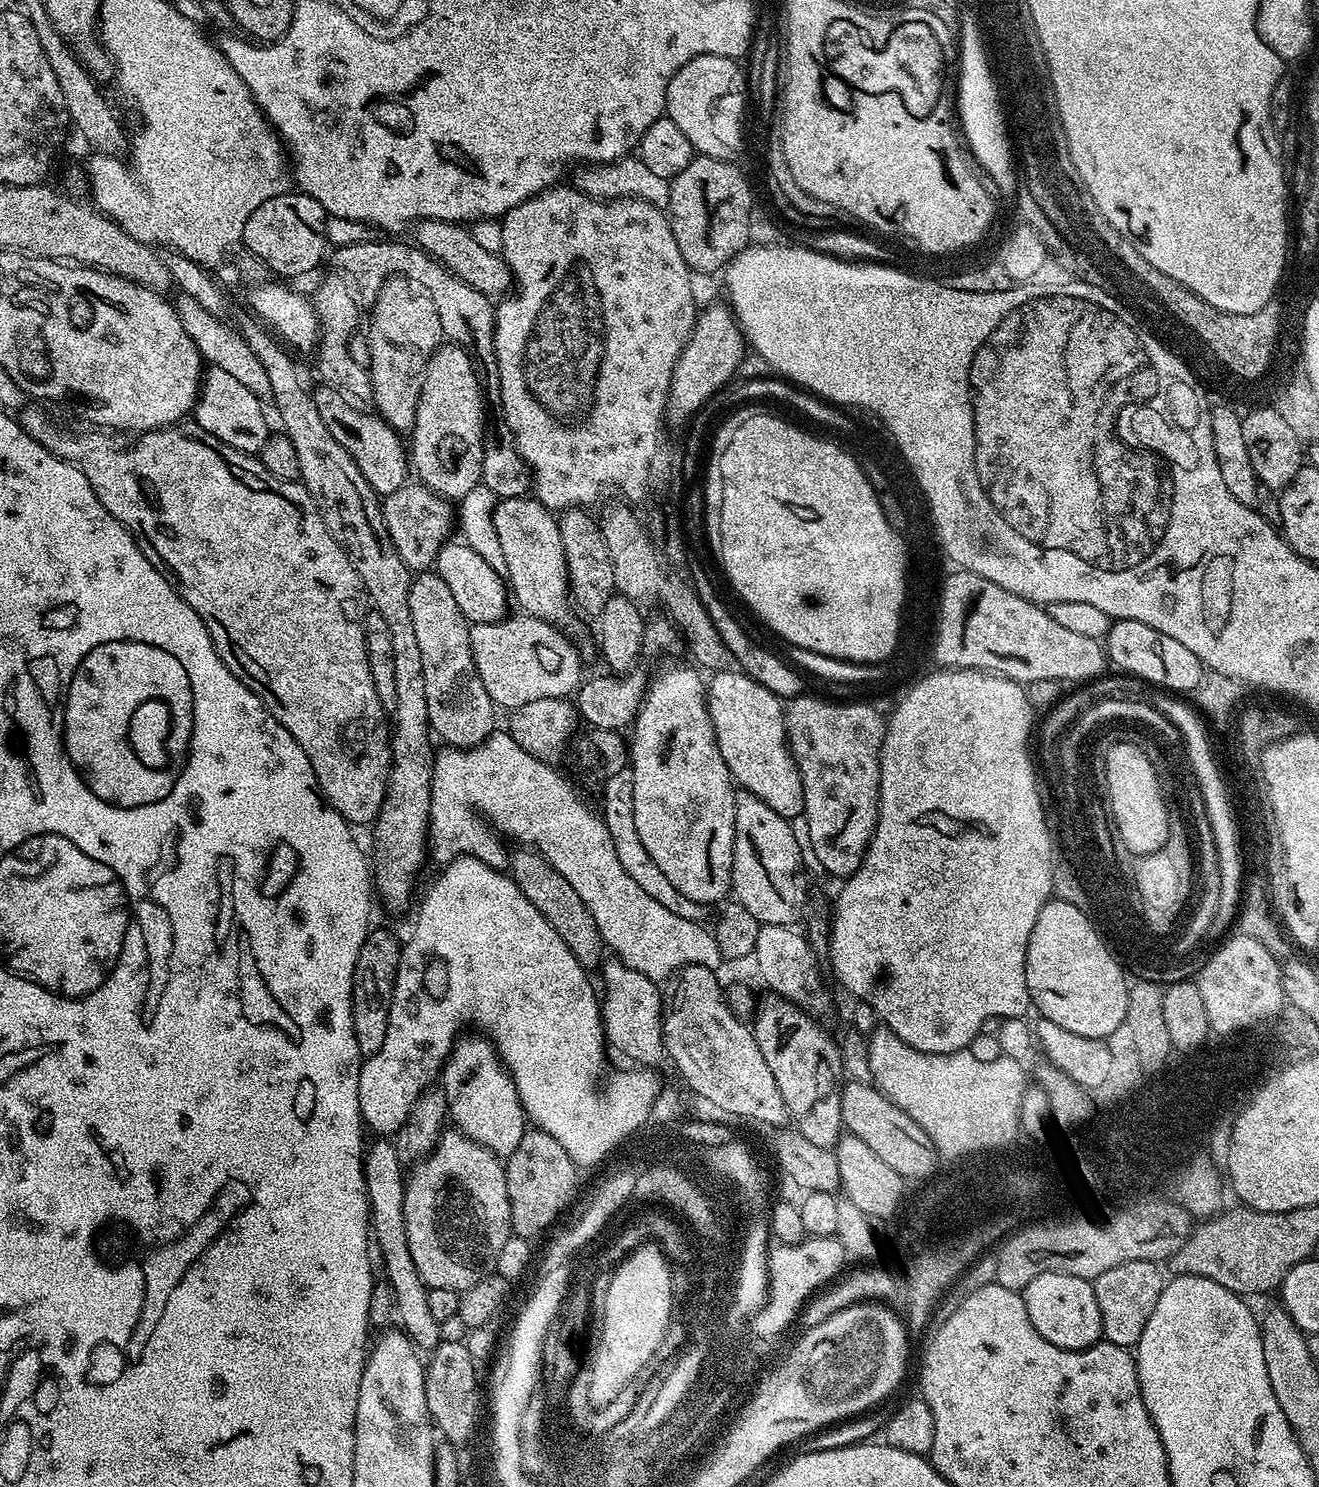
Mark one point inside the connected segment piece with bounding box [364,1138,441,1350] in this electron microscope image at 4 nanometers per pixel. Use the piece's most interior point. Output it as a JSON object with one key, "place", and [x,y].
{"place":[385,1181]}

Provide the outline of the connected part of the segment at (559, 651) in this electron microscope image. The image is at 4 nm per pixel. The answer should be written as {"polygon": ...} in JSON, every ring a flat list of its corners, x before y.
{"polygon":[[512,614,489,624,472,624,470,627,470,650,478,678,482,678,482,686,486,686,486,694,490,694,493,704,505,710,526,706,526,702,538,702,538,698,571,697,582,683,580,656,575,646,559,632,561,629,557,625,530,615,517,615]]}

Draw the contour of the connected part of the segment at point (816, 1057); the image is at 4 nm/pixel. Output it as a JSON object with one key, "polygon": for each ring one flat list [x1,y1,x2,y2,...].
{"polygon":[[767,994,759,997,750,1027,756,1036,758,1050,774,1074,774,1082,782,1092,789,1110,791,1127,814,1142,814,1146,835,1149,845,1131,842,1122,842,1077,845,1075,841,1045,809,1014,781,996]]}

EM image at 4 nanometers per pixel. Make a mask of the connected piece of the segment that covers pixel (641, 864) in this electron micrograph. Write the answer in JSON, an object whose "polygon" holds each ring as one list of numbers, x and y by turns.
{"polygon":[[631,767,623,768,617,774,607,777,604,781,602,790,602,806,600,813,605,826,610,832,611,842,614,843,614,850,617,851,618,862,622,865,622,870,637,883,643,891,654,899,654,902,660,902,666,910,671,911,680,918,686,918,688,921,703,923,707,921,709,907,705,904,694,902,693,899,686,898,684,894,675,890,674,886,667,881,666,874,658,869,654,860,650,858,646,848,639,841,638,832,634,823,634,778]]}

